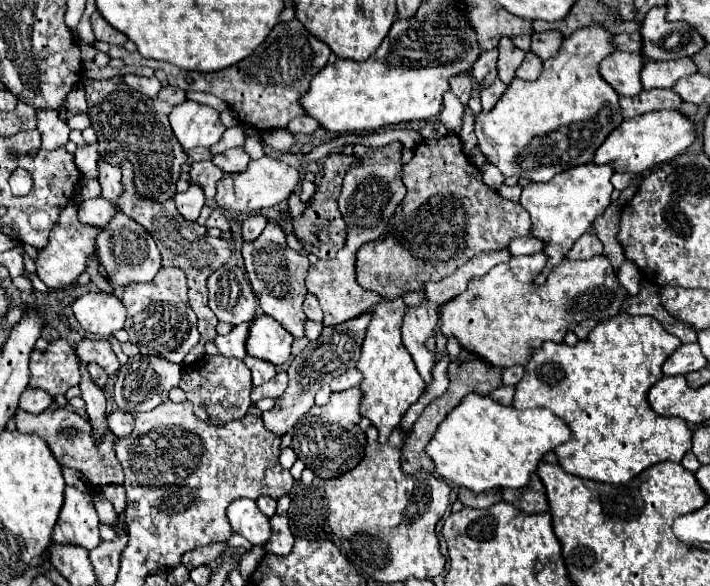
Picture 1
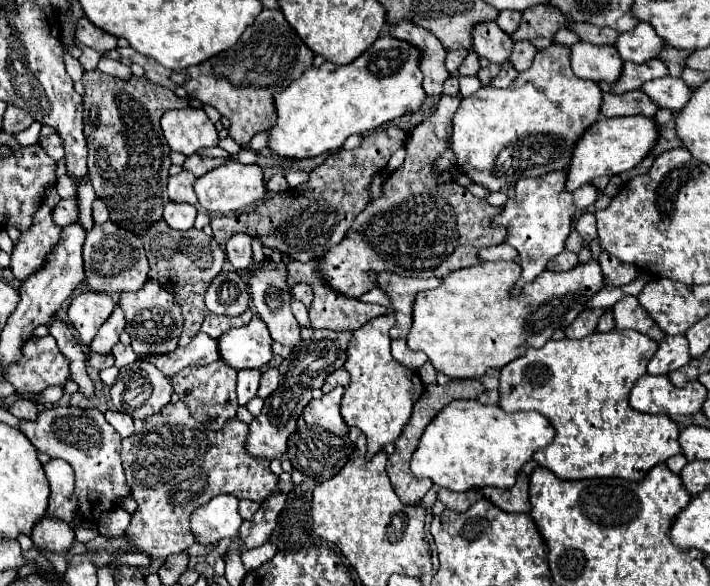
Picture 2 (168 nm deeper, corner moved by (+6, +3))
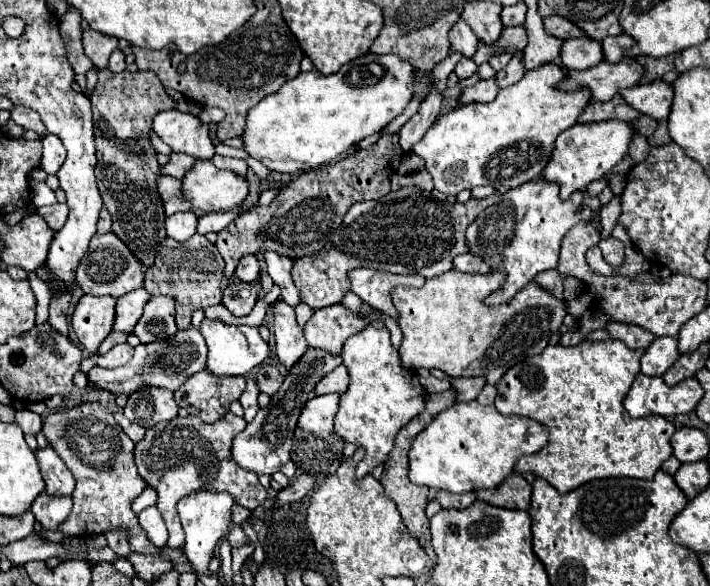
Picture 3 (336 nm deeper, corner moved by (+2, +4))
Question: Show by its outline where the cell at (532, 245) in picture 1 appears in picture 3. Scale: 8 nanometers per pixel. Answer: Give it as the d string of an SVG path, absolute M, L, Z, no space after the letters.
M469 252L457 256L453 260L453 268L461 270L461 272L479 272L479 274L491 272L491 268L487 268L485 260L479 260L479 256L469 256Z

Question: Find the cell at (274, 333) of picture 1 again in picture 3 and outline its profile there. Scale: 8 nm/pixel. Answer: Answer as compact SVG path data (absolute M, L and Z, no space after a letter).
M205 318L199 330L209 346L207 370L215 372L217 376L245 376L247 372L251 372L255 366L259 366L269 356L269 344L261 338L259 328L229 326L219 320Z

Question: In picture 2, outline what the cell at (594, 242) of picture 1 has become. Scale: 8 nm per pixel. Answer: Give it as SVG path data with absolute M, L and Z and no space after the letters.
M563 251L561 255L557 255L555 259L547 263L547 269L549 271L567 271L567 269L573 269L575 265L577 265L577 253Z

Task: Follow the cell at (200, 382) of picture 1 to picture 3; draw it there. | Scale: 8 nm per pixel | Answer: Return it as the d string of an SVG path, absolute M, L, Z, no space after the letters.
M203 370L191 376L175 392L175 402L189 414L195 414L203 422L211 424L227 414L229 404L239 400L243 390L243 376L211 376L211 372Z

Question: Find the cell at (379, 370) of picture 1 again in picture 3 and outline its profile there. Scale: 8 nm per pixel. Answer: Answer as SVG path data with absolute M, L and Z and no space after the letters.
M375 320L361 332L347 338L341 356L343 364L349 370L351 384L339 400L335 432L345 442L353 442L367 450L365 458L357 466L357 476L363 478L379 462L387 460L387 454L393 448L395 434L425 408L425 390L417 374L403 368L397 350L389 342L389 330L381 320Z

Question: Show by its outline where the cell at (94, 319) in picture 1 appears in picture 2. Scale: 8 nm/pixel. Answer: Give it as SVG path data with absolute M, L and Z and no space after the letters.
M85 291L73 297L69 305L69 321L79 331L79 337L85 345L93 341L99 327L109 319L115 309L115 301L111 295Z

